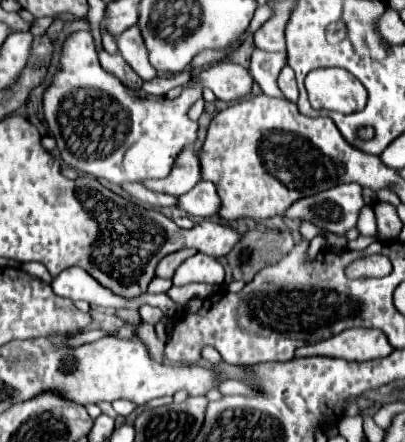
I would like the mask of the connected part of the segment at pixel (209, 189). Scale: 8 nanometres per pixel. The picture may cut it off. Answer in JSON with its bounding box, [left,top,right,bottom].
[177,182,219,218]

